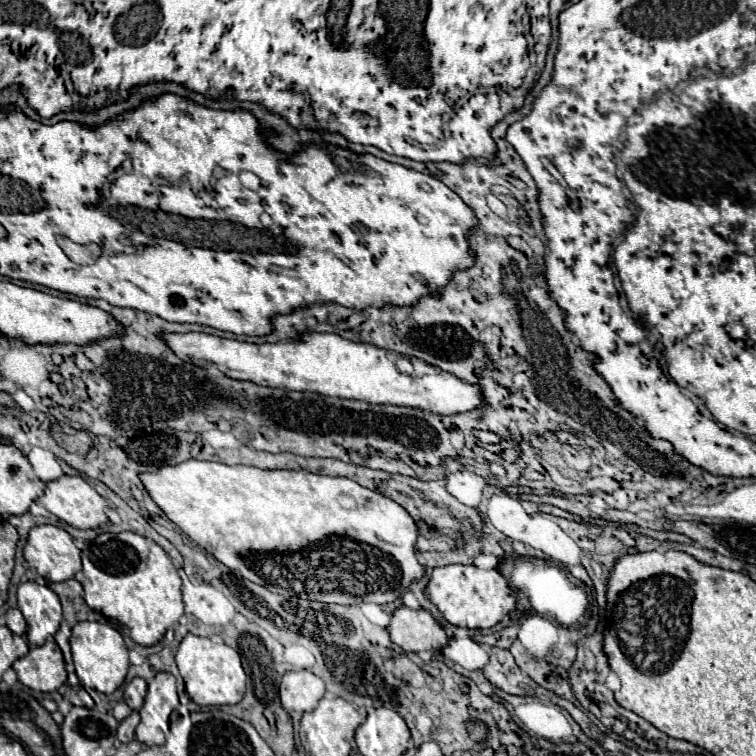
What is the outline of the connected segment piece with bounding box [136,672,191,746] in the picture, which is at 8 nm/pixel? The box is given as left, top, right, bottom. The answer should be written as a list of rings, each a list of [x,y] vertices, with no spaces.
[[[158,672],[148,682],[148,692],[140,710],[140,724],[136,728],[138,742],[148,746],[164,744],[169,732],[170,715],[178,706],[178,697],[180,704],[185,706],[187,700],[191,700],[186,692],[186,684],[177,684],[175,676],[170,672]]]

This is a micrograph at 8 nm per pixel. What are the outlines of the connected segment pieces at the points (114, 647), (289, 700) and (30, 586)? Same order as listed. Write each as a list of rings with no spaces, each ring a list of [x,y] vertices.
[[[80,622],[76,624],[76,628],[72,628],[70,646],[76,674],[84,688],[92,688],[102,694],[112,694],[118,686],[122,686],[130,662],[124,638],[116,628],[100,622]]]
[[[310,670],[286,672],[280,682],[280,700],[288,712],[310,712],[322,696],[324,682]]]
[[[22,582],[18,586],[18,608],[28,622],[26,638],[32,646],[40,646],[52,636],[62,620],[62,606],[48,586],[36,582]]]

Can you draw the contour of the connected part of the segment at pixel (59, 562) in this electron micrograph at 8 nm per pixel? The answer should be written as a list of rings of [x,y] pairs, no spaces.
[[[34,526],[24,546],[24,558],[50,582],[70,580],[78,570],[82,570],[80,550],[72,536],[60,526]]]

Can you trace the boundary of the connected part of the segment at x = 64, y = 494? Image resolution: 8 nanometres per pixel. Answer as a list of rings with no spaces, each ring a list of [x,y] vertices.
[[[62,476],[48,482],[36,502],[74,528],[100,528],[108,524],[104,514],[108,502],[80,476]]]

